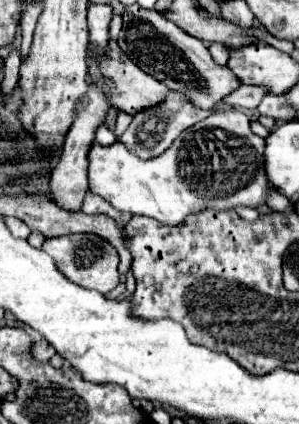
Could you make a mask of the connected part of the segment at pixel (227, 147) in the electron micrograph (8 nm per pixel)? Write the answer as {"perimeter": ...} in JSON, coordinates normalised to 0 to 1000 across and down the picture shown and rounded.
{"perimeter":[[[796,257],[709,267],[682,285],[609,309],[609,318],[575,337],[562,356],[495,380],[441,366],[401,333],[375,337],[368,347],[348,347],[314,328],[294,356],[294,384],[301,450],[314,460],[348,465],[375,488],[388,488],[408,502],[488,507],[555,531],[595,531],[622,517],[622,507],[682,493],[776,498],[789,483],[856,493],[863,483],[890,479],[890,460],[903,446],[903,432],[883,408],[883,328],[836,309],[829,271]]]}

